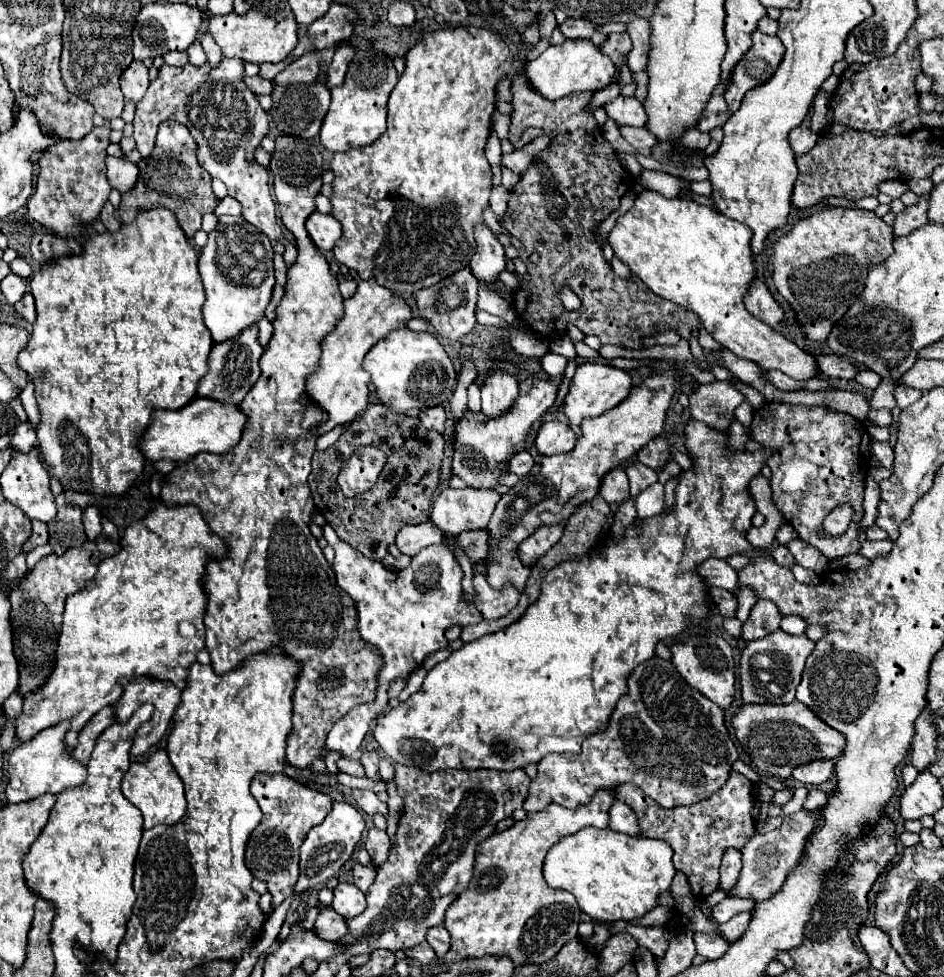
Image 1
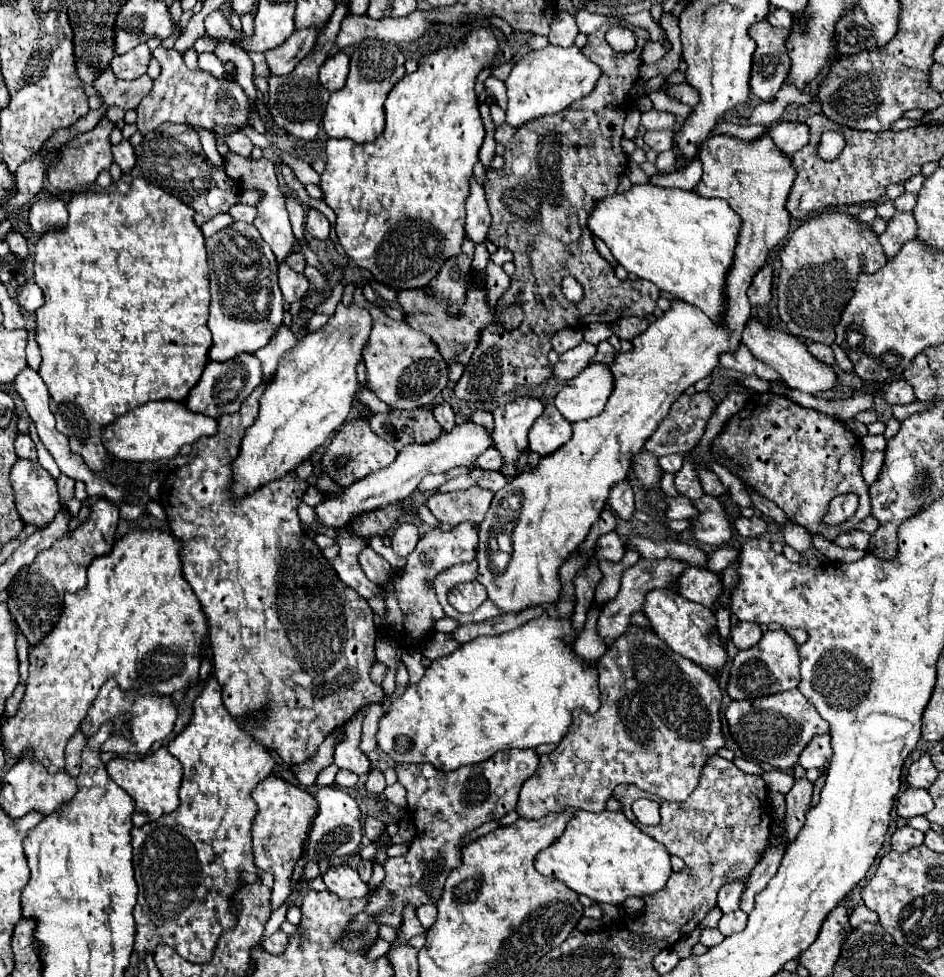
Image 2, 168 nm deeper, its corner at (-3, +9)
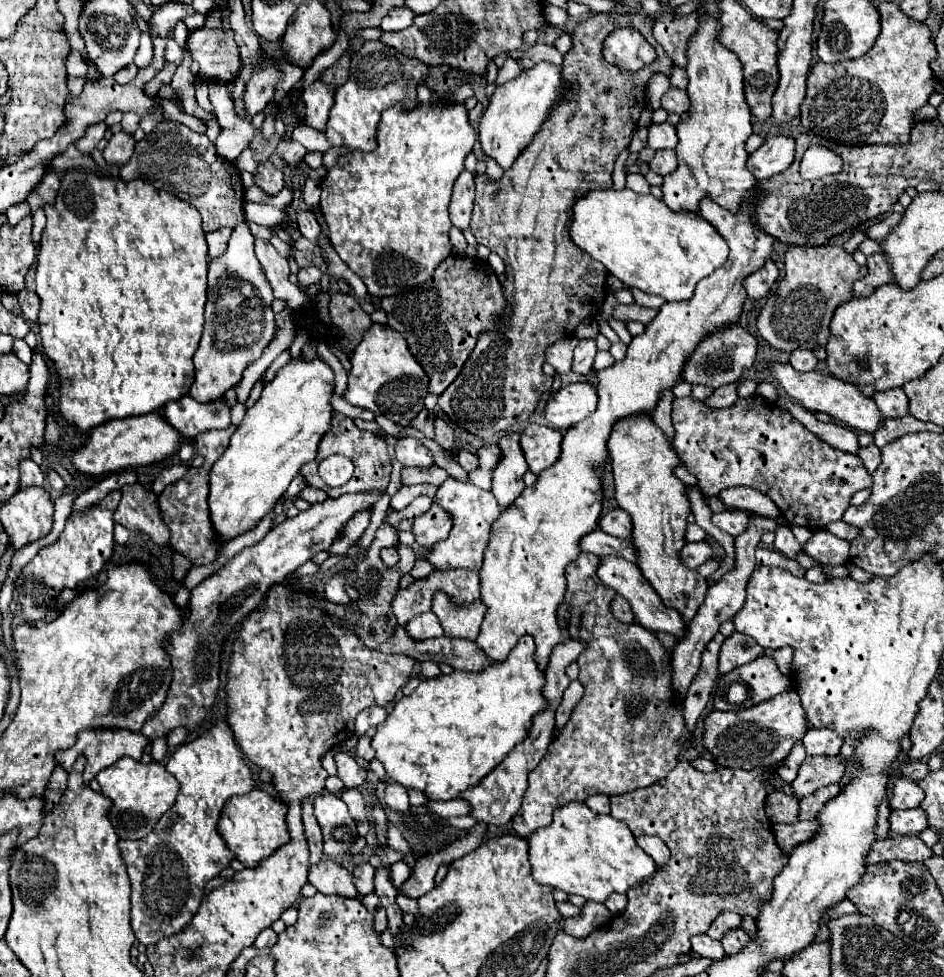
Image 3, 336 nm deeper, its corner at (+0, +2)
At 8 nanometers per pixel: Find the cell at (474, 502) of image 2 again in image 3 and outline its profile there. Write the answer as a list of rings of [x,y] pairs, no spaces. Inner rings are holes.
[[[433,503],[427,513],[419,515],[415,519],[415,525],[411,531],[413,531],[415,543],[419,547],[431,549],[435,543],[447,539],[451,527],[453,527],[453,523],[451,523],[451,517],[447,515],[447,511],[443,511],[437,503]]]

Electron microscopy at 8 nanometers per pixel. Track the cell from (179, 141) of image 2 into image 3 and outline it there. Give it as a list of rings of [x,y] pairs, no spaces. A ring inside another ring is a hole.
[[[163,121],[155,131],[147,133],[137,145],[129,163],[121,169],[123,181],[143,179],[155,189],[173,193],[189,201],[203,217],[203,231],[217,231],[221,227],[235,227],[243,221],[243,183],[239,169],[227,159],[219,157],[215,145],[205,133],[197,133],[185,125]]]

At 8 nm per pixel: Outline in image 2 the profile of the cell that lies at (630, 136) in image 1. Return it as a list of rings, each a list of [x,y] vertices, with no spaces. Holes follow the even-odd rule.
[[[646,130],[642,138],[644,138],[646,146],[656,150],[656,152],[664,152],[664,150],[672,148],[672,132],[650,132],[650,130]]]

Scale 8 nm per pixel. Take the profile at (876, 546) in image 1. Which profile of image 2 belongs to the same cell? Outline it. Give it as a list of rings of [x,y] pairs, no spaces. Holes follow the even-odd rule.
[[[852,530],[852,532],[844,532],[840,534],[834,544],[842,546],[842,548],[858,548],[858,550],[866,550],[868,544],[870,544],[870,534],[866,532],[858,532],[858,530]]]

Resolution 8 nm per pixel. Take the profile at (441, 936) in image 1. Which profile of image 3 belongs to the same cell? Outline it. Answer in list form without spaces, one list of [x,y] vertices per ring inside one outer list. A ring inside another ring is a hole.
[[[399,891],[399,895],[397,895],[397,905],[399,905],[401,911],[405,911],[405,913],[411,913],[411,915],[417,915],[417,913],[419,913],[417,901],[411,899],[411,897],[407,897],[407,895],[401,893],[401,891]]]

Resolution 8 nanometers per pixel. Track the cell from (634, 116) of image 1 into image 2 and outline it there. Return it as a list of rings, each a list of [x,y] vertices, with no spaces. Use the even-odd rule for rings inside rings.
[[[652,108],[648,112],[642,112],[642,126],[648,130],[670,130],[674,126],[674,114]]]

